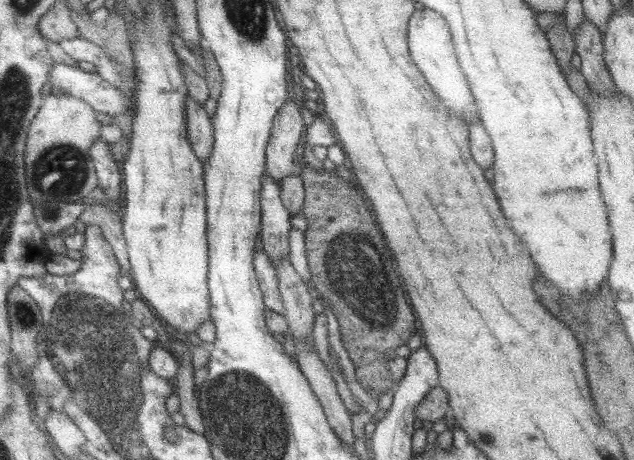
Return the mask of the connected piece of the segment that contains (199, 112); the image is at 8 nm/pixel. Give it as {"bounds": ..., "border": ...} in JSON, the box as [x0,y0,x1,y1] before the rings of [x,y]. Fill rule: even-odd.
{"bounds":[185,95,216,162],"border":[[[192,95],[185,100],[185,107],[188,139],[192,142],[196,155],[206,162],[212,156],[216,142],[213,117]]]}

